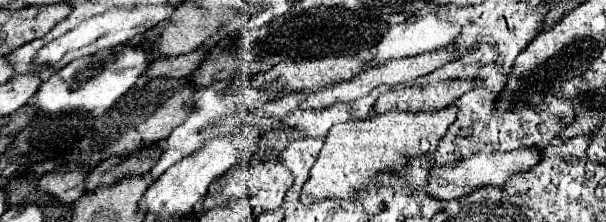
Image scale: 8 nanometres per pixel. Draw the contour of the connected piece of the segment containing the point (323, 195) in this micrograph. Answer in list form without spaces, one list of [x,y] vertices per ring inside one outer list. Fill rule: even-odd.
[[[453,105],[435,111],[435,113],[407,113],[407,111],[391,111],[375,117],[367,117],[361,121],[349,121],[335,125],[325,145],[309,171],[309,179],[301,189],[301,203],[313,205],[323,199],[345,199],[355,201],[357,195],[383,173],[407,175],[409,161],[413,157],[431,155],[437,151],[439,139],[445,135],[447,127],[455,121],[457,109]]]

